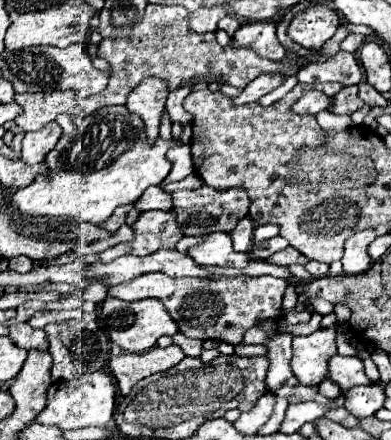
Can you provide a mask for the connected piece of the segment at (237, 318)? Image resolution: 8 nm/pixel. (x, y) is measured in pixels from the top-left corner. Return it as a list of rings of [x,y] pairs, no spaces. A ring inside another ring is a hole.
[[[155,273],[155,275],[141,275],[139,279],[109,287],[107,293],[111,297],[121,297],[125,301],[157,297],[163,301],[169,315],[179,325],[185,323],[183,333],[187,337],[203,339],[203,341],[215,339],[215,341],[237,345],[243,341],[245,331],[257,325],[257,321],[267,319],[267,317],[279,317],[285,289],[287,289],[287,281],[271,277],[271,275],[265,275],[265,277],[219,275],[213,279],[199,279],[199,277],[171,279],[171,277]]]

